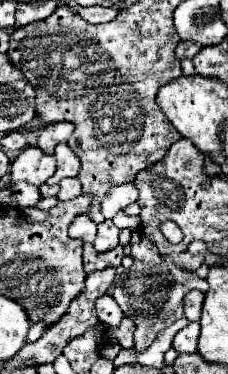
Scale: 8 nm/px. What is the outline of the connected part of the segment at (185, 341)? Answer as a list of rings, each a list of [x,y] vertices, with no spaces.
[[[190,323],[188,327],[184,327],[176,337],[174,337],[174,349],[178,353],[196,353],[196,345],[198,345],[198,333],[200,333],[200,325],[198,323]]]

